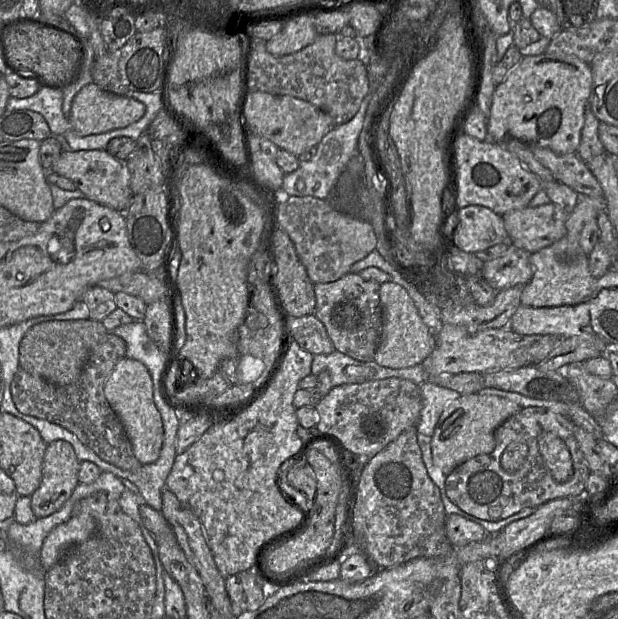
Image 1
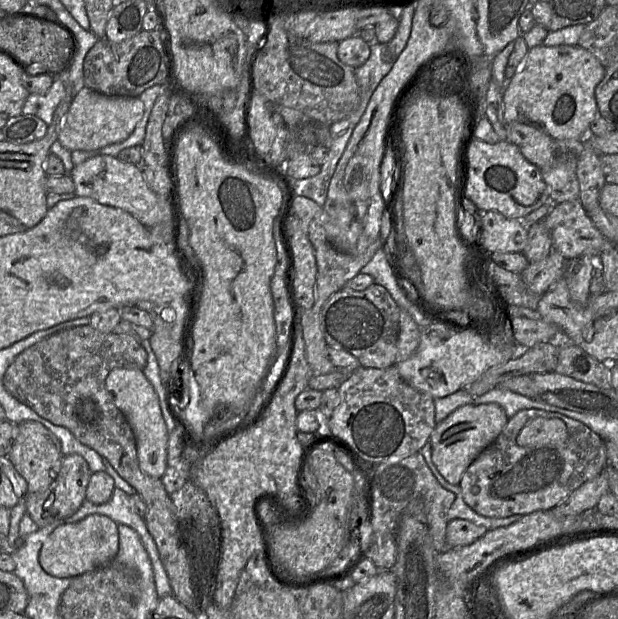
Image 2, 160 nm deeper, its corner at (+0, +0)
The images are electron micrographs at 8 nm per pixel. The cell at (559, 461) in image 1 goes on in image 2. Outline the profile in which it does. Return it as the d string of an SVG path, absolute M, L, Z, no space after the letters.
M536 418L527 423L516 437L521 447L546 446L547 444L564 444L568 432L563 421L556 418Z

